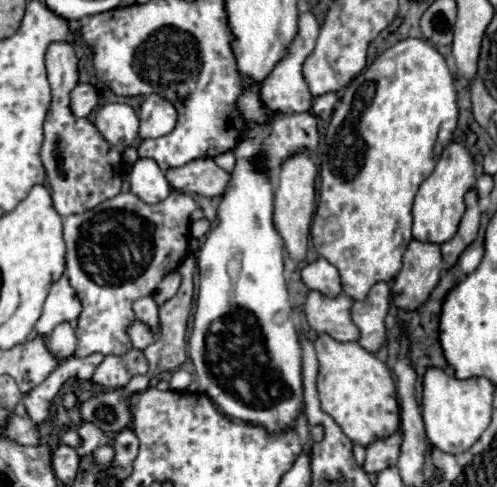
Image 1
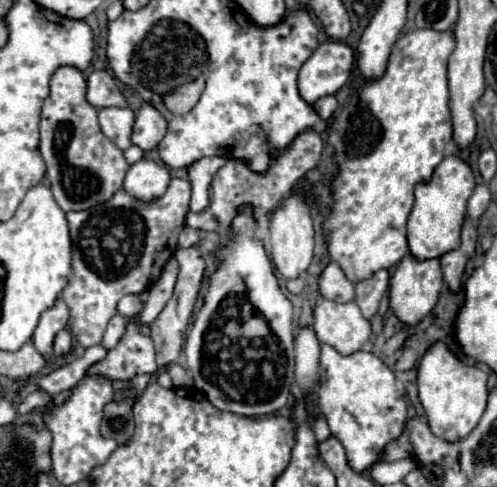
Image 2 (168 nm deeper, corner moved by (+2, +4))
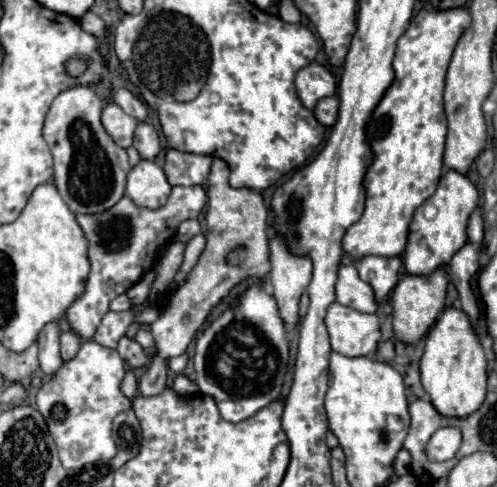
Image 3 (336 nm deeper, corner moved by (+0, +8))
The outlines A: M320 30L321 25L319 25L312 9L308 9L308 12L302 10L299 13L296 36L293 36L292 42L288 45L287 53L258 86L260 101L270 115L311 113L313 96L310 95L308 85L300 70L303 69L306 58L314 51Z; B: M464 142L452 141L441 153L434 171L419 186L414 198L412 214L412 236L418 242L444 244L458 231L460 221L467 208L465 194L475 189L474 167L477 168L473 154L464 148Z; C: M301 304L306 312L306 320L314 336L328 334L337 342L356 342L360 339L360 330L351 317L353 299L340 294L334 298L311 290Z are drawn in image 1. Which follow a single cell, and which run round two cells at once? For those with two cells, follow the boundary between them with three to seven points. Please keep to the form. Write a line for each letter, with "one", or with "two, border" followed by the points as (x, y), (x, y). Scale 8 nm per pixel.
A: one
B: one
C: one

